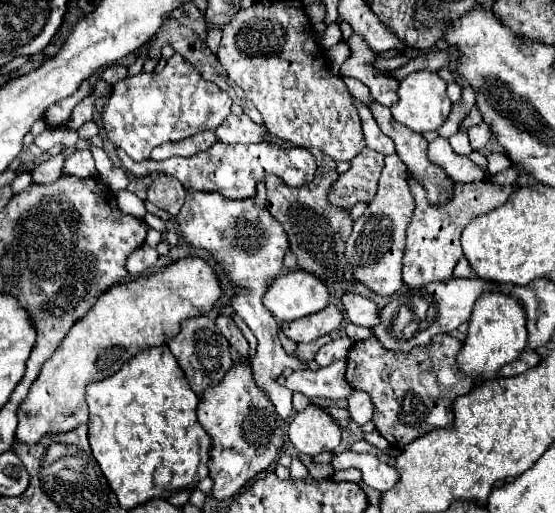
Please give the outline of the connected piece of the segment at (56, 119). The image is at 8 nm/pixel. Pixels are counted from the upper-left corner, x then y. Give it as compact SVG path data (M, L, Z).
M83 81L81 87L67 99L61 99L57 101L55 105L51 105L47 111L45 111L45 119L47 119L47 125L51 127L57 127L57 125L67 125L69 117L71 117L71 111L73 107L91 93L91 83L89 81Z

